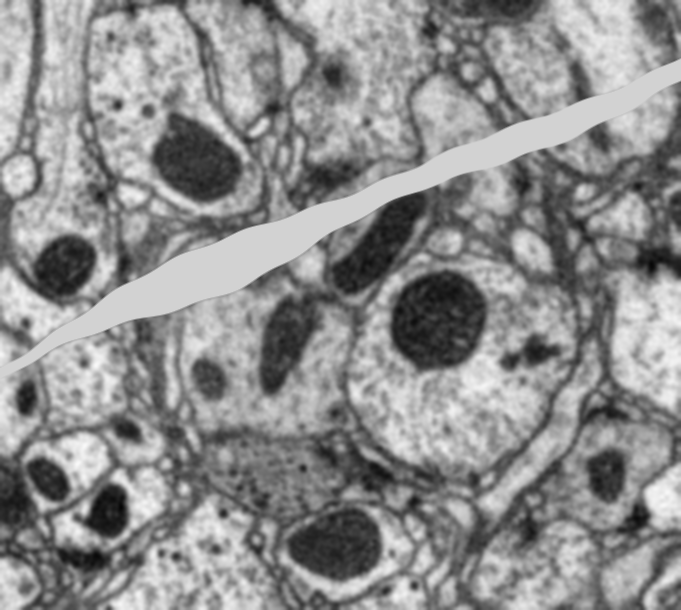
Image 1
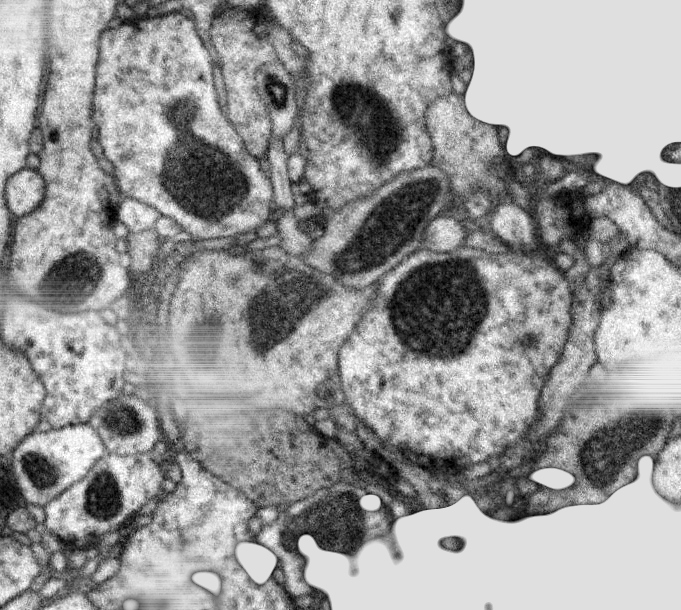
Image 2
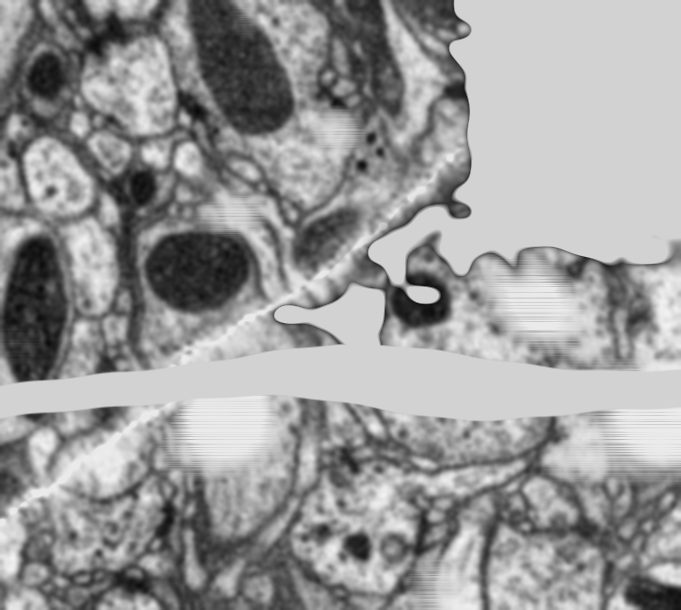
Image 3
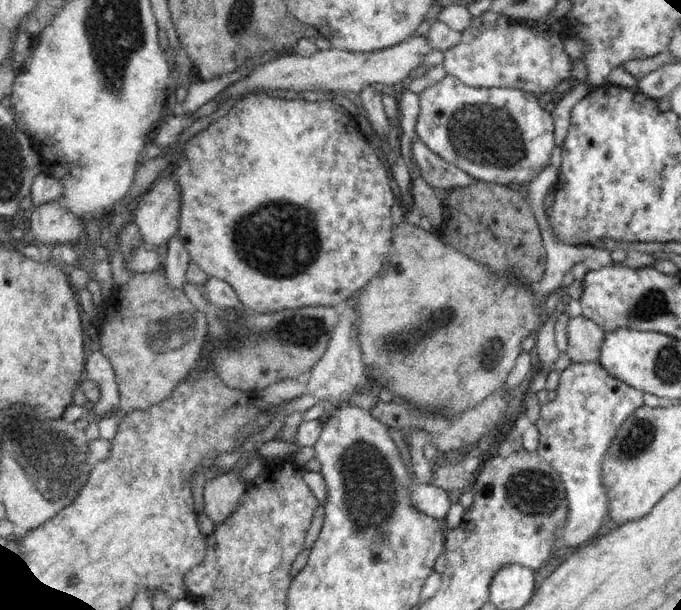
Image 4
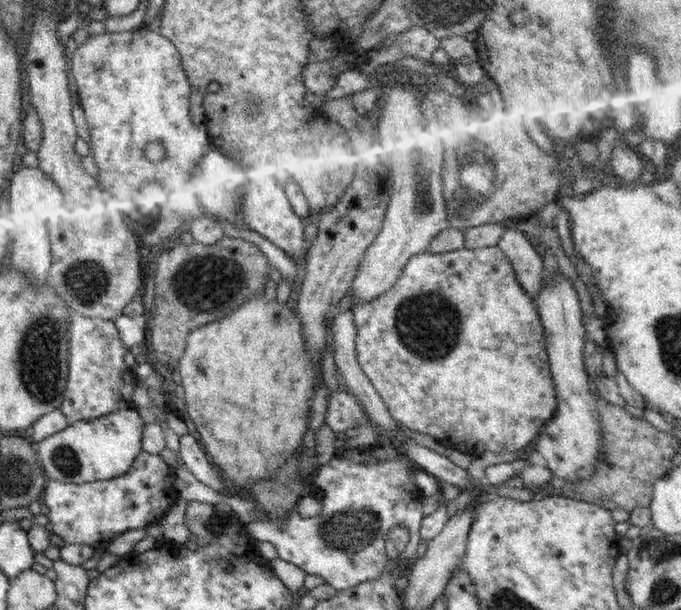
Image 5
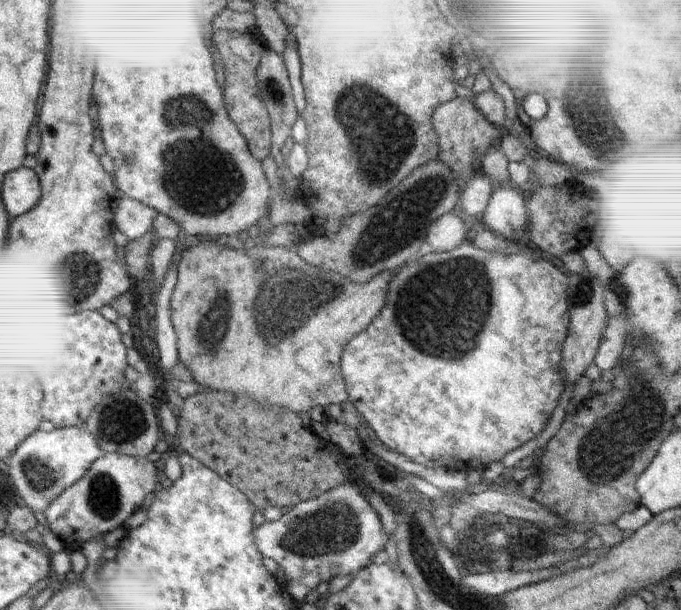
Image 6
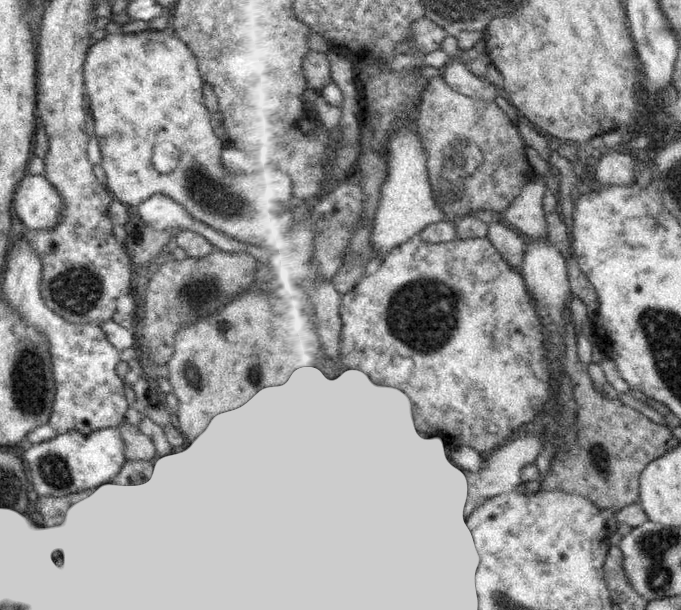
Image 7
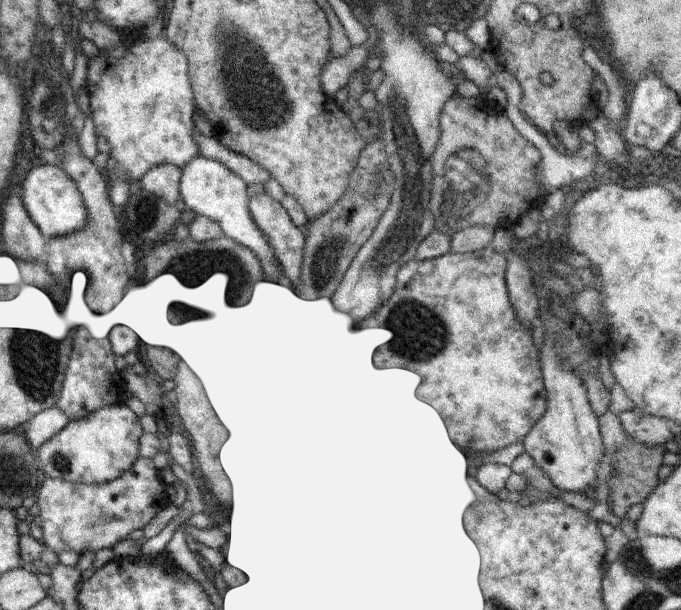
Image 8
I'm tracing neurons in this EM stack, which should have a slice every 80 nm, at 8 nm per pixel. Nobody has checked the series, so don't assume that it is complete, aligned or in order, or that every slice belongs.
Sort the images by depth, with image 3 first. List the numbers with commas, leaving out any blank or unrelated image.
3, 8, 5, 7, 4, 1, 2, 6

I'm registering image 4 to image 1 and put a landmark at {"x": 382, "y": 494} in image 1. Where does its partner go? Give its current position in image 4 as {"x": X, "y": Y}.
{"x": 422, "y": 152}

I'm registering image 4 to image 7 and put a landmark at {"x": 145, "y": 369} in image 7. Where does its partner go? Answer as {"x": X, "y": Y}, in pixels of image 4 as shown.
{"x": 529, "y": 385}

